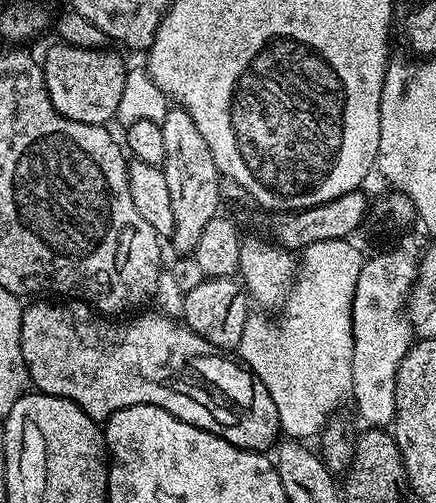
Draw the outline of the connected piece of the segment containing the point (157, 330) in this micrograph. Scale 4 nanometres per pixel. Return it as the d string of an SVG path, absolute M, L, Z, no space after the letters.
M83 301L56 302L60 303L32 303L29 307L27 304L20 312L20 316L22 317L22 325L20 326L20 348L22 349L22 357L24 358L26 369L28 370L31 386L35 388L37 392L46 395L61 395L63 399L74 401L91 419L97 421L106 421L115 411L123 407L149 403L155 407L166 409L174 417L178 417L198 429L209 431L218 437L222 437L226 441L230 441L230 445L241 447L247 451L267 452L269 448L281 438L282 432L280 429L280 418L278 417L278 405L274 405L274 397L270 397L266 385L262 385L262 381L258 376L253 375L252 372L244 366L243 362L237 361L235 358L232 360L232 357L221 353L217 347L210 345L202 337L198 337L198 333L194 333L188 327L184 326L180 319L172 319L163 313L155 313L156 315L133 314L131 317L121 318L124 319L121 323L115 323L115 321L112 320L115 318L97 317L94 314L93 308Z

